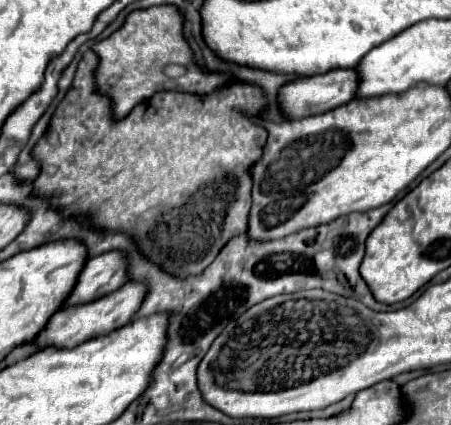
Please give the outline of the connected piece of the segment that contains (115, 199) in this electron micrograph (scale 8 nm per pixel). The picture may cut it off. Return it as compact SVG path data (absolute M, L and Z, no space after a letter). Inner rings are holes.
M91 49L85 51L73 85L67 91L65 99L59 103L49 131L43 135L43 139L35 145L33 149L33 157L39 159L43 165L41 175L35 179L35 193L47 195L51 197L51 203L55 207L61 207L65 215L81 215L87 213L89 219L103 227L105 231L125 231L131 233L137 239L137 245L141 247L143 255L149 257L153 263L159 263L165 267L165 271L177 275L177 277L187 277L187 275L197 275L201 273L209 263L213 263L213 259L219 255L219 251L229 243L231 237L245 233L247 231L247 215L251 213L251 189L253 189L253 179L251 179L251 167L261 159L263 155L263 147L267 143L267 129L253 123L253 119L257 115L263 113L263 109L267 107L267 97L265 91L259 85L249 85L249 83L241 83L241 81L233 81L227 87L211 93L211 95L191 95L191 93L175 93L175 91L163 91L163 93L155 93L151 99L147 99L145 103L139 103L137 107L133 107L133 111L123 117L123 119L115 119L113 115L113 101L109 95L99 93L99 89L95 87L95 71L99 65L99 57L97 53L93 53Z

